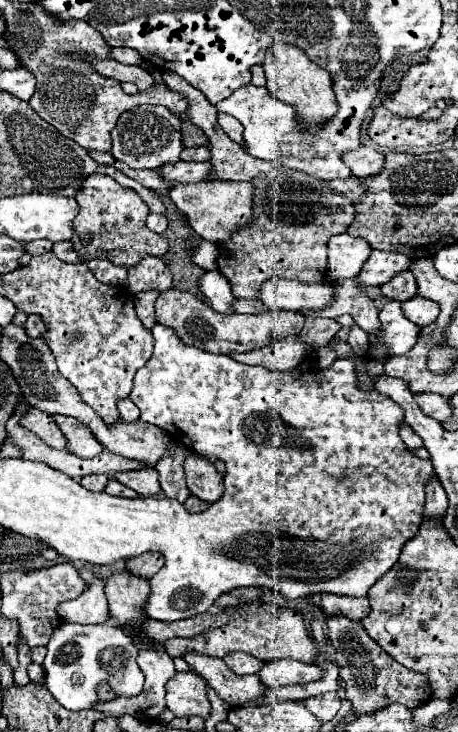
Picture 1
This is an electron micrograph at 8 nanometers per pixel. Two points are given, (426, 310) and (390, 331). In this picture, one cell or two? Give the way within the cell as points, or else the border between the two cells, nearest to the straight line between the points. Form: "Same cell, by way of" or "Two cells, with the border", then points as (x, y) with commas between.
Two cells, with the border (401, 302), (401, 308), (404, 312), (404, 315), (410, 321), (413, 321), (414, 323), (416, 323), (416, 325), (419, 325), (421, 328)

